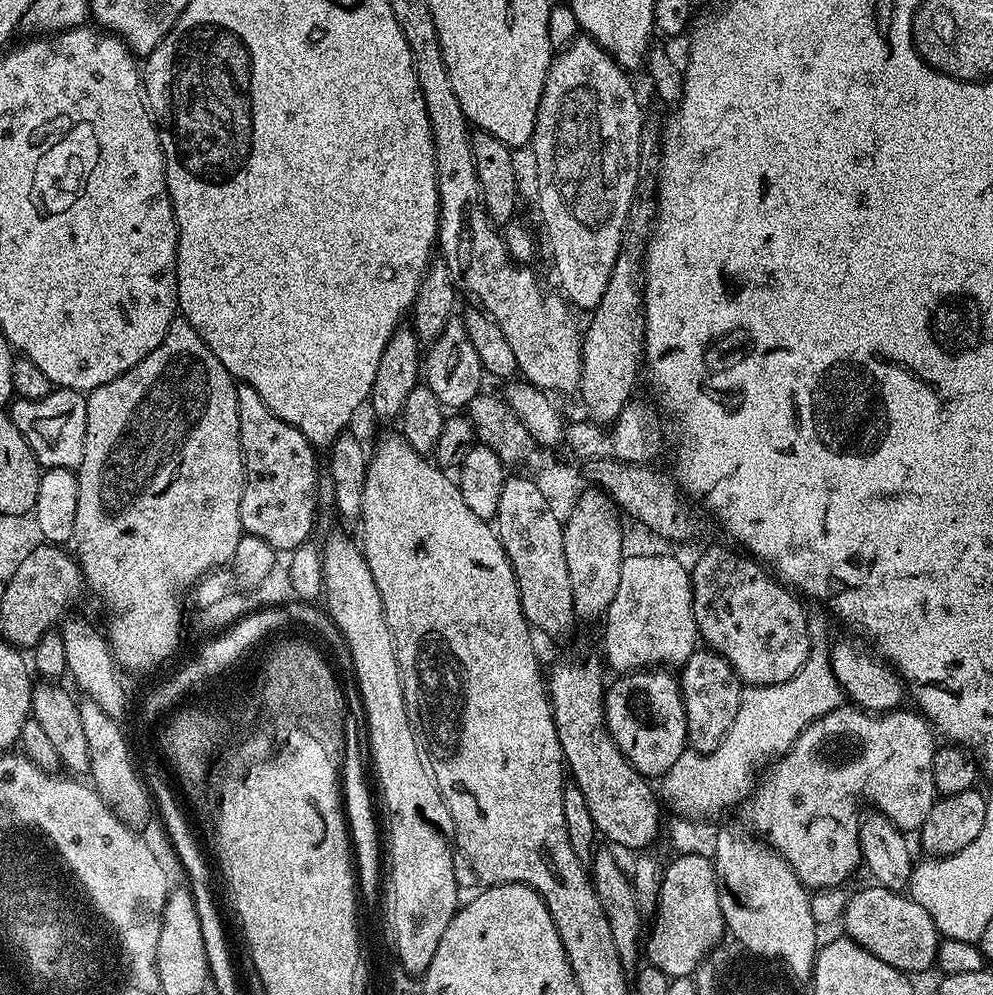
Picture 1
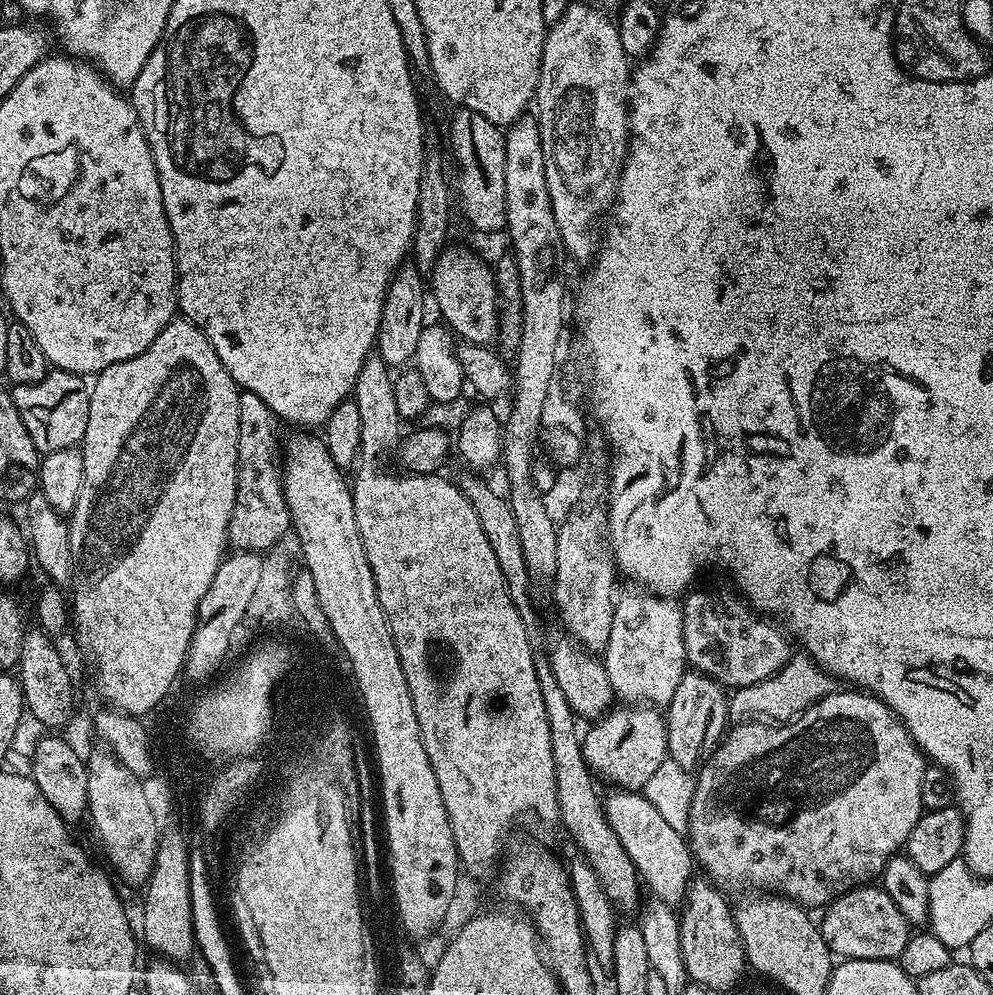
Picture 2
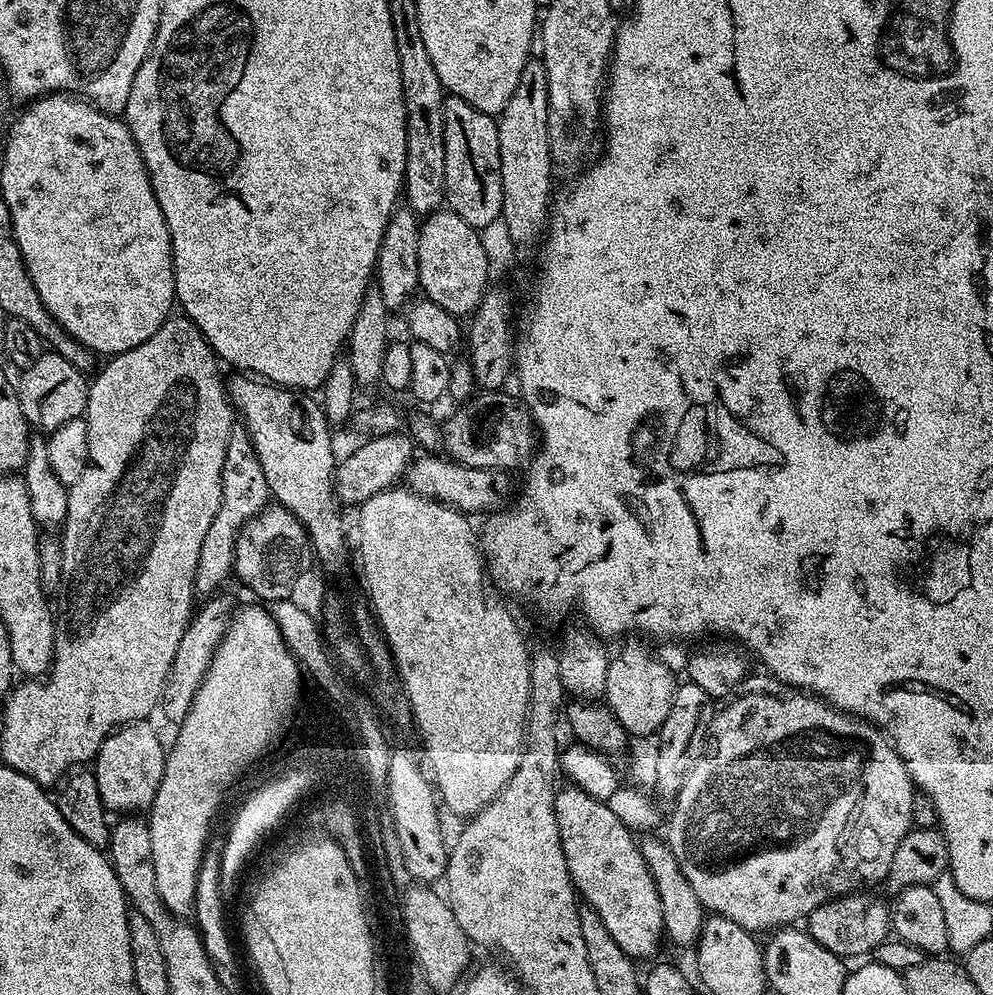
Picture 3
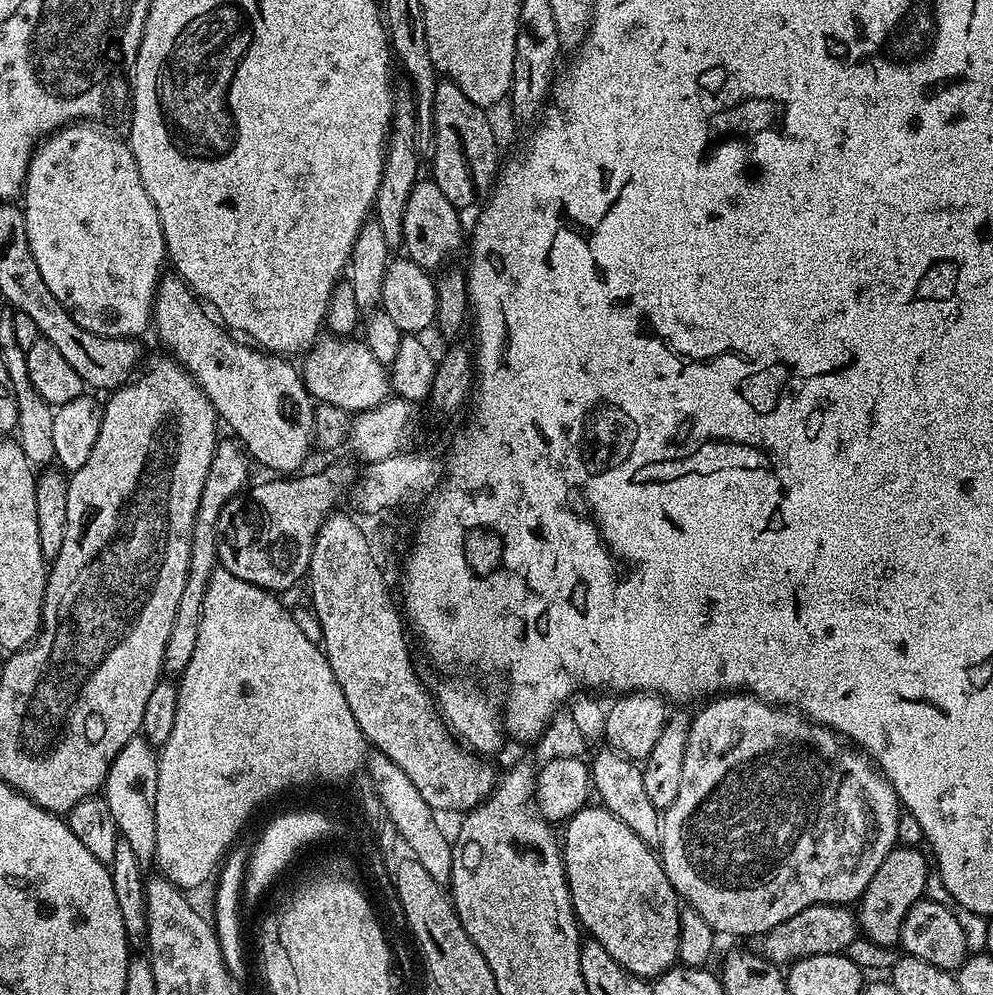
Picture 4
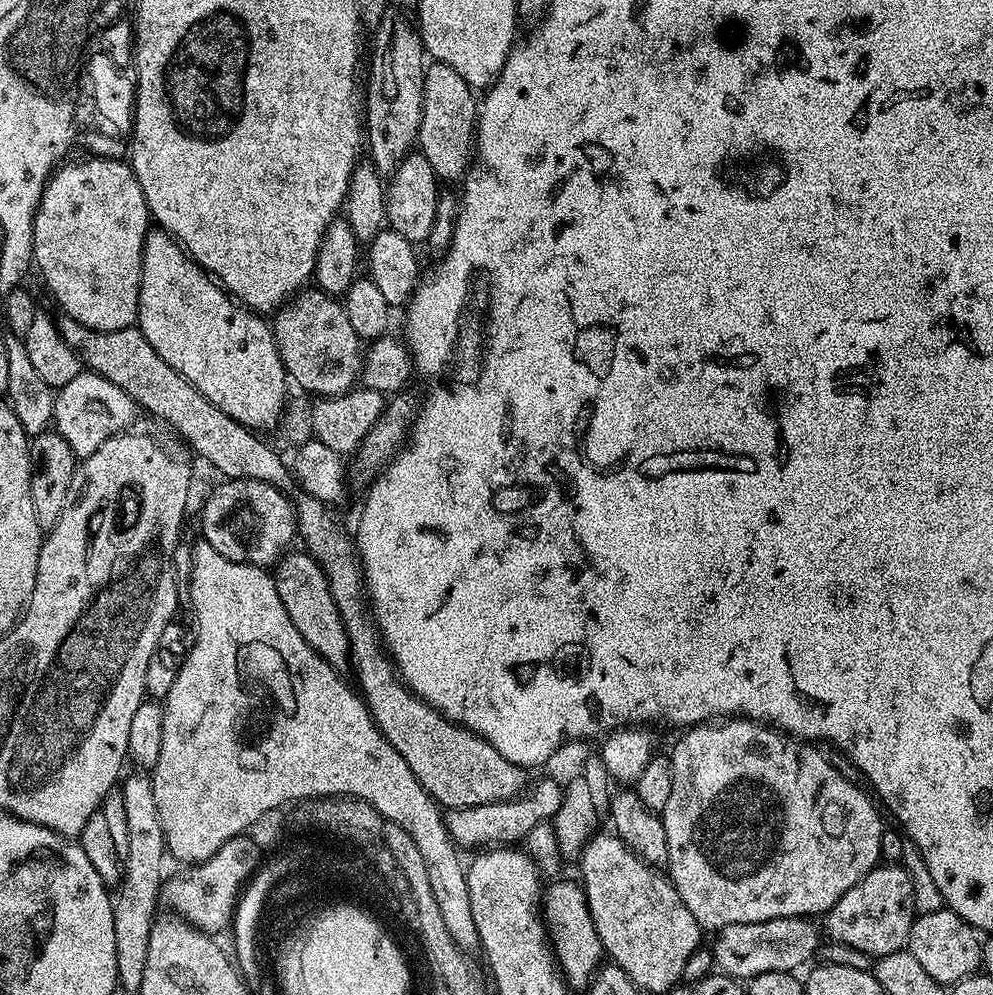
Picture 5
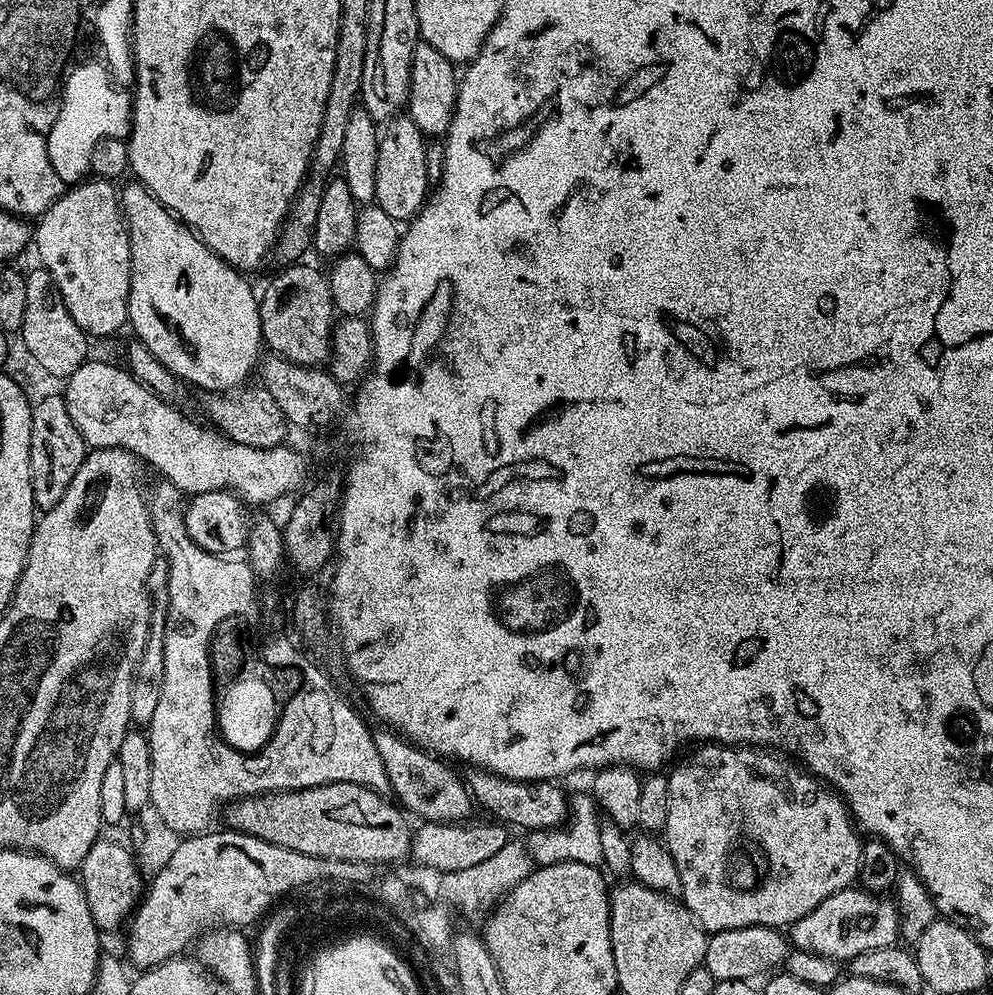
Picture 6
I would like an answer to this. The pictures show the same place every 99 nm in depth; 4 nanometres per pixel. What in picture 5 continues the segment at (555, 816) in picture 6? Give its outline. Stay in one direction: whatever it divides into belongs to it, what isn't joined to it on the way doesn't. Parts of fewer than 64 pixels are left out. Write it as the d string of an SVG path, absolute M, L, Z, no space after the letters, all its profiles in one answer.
M303 492L297 496L294 500L297 535L301 541L306 542L304 546L308 554L318 561L327 576L331 596L339 610L339 616L343 619L343 626L351 644L350 666L352 670L356 670L361 697L376 728L402 754L402 758L410 766L411 772L441 809L486 806L490 802L515 800L526 788L526 783L524 784L525 769L510 762L510 758L502 758L502 754L498 754L498 750L494 750L494 746L490 746L490 742L483 740L477 732L472 732L469 728L462 728L459 724L453 724L452 721L447 720L442 713L430 707L417 694L409 691L407 685L398 679L395 665L392 663L391 657L383 650L379 629L368 611L366 594L363 590L363 565L357 554L353 537L349 531L347 534L336 522L331 514L333 511L324 501Z

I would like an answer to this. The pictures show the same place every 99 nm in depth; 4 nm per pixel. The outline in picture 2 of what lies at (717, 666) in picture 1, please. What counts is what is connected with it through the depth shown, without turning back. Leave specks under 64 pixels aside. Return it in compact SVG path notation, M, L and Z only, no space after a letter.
M695 670L685 671L682 682L674 690L674 698L666 706L668 722L668 759L687 772L695 773L705 759L708 731L717 724L721 730L730 724L729 693L714 678Z

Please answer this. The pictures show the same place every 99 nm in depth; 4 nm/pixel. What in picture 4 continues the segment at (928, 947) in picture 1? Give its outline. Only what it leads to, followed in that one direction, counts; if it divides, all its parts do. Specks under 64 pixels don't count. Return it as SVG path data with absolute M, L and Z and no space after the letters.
M815 904L806 906L806 910L798 910L798 914L794 914L794 918L786 918L786 922L782 922L764 933L762 954L774 964L788 966L793 960L810 958L818 954L847 953L850 942L854 942L857 935L858 916L851 907Z

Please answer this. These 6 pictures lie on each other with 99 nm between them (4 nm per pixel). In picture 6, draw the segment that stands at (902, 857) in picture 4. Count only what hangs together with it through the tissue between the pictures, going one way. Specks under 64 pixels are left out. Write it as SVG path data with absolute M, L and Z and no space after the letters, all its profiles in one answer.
M860 886L843 888L838 894L830 894L826 902L818 902L818 906L810 910L810 914L798 918L798 922L790 925L790 944L795 951L818 954L841 962L853 960L858 954L866 954L866 950L882 950L899 940L900 915L896 909L895 899L869 892Z

